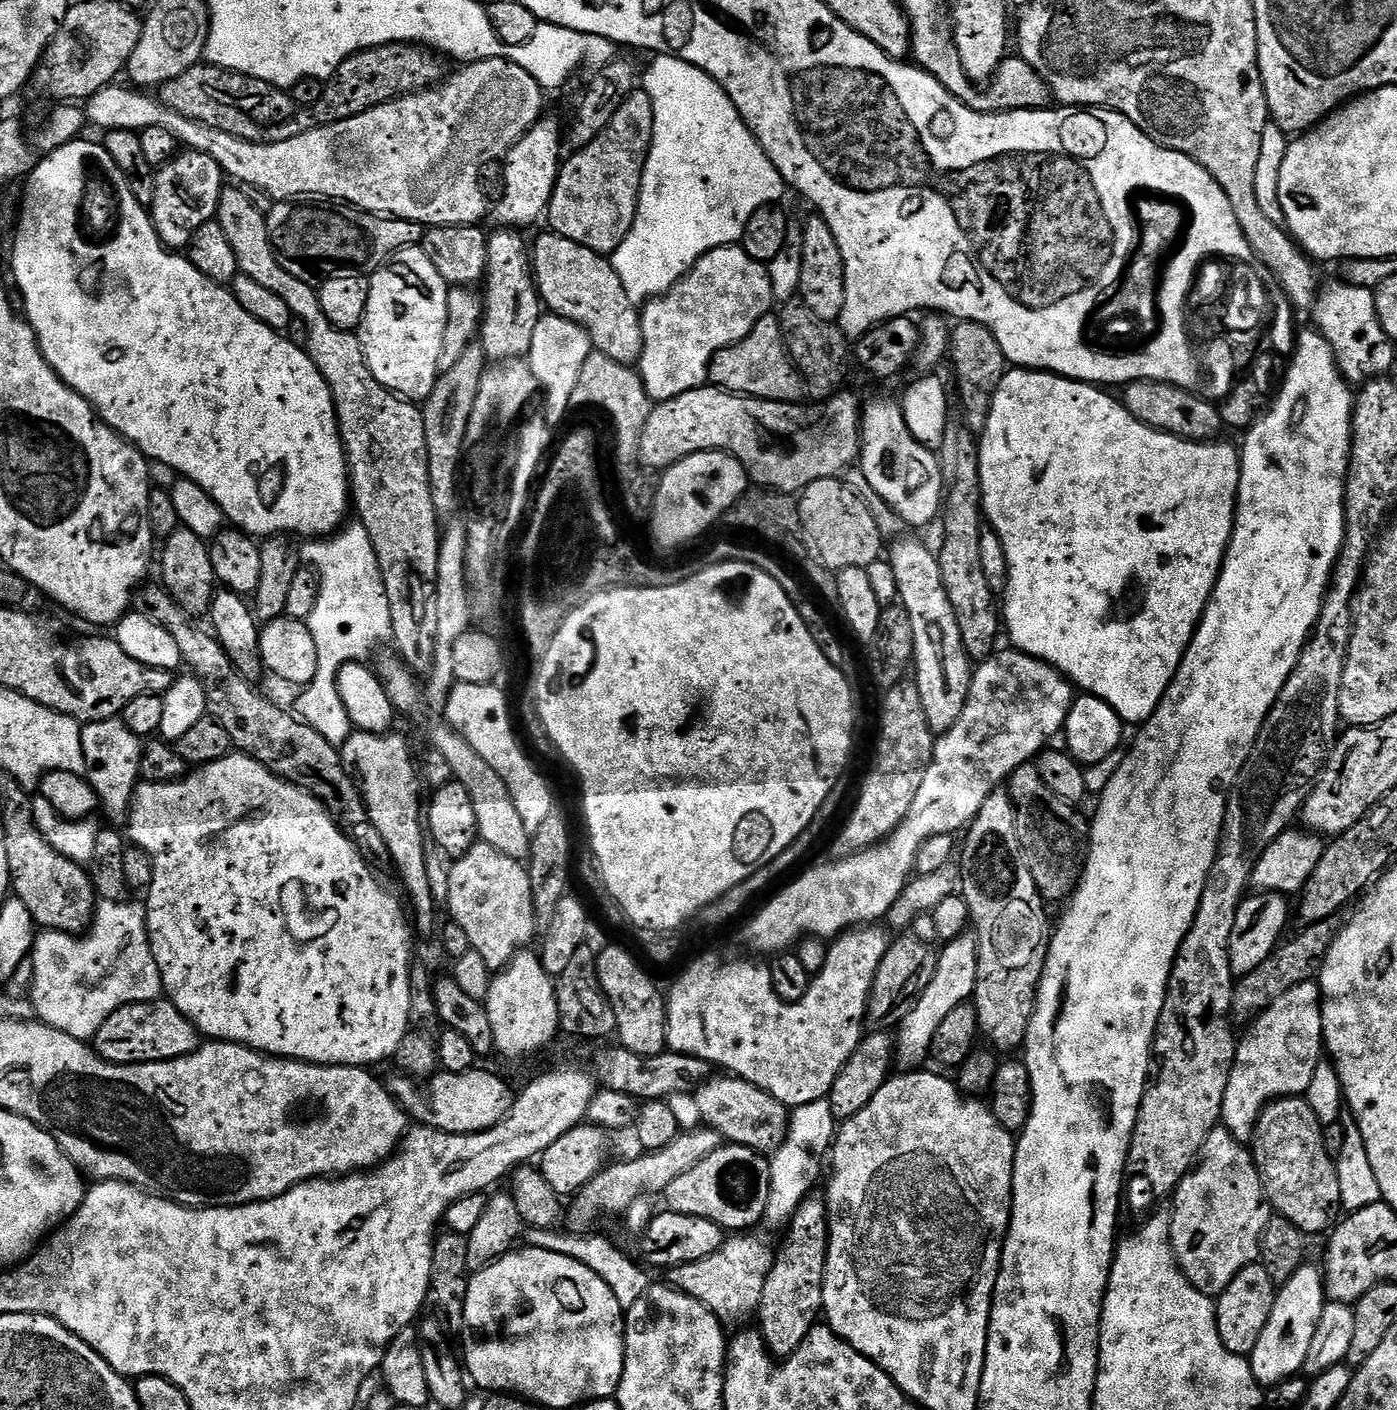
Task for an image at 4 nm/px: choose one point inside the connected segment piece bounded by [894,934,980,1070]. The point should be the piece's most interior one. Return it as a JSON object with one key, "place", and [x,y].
{"place":[954,982]}

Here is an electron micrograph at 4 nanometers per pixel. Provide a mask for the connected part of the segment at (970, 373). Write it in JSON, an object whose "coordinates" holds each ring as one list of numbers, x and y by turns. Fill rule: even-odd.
{"coordinates":[[969,320,959,321,950,332,950,364,956,371,956,392,960,395,960,408,964,411,963,423,973,434,983,433,992,413,994,394,1002,382,1009,362,998,346,998,338,986,326]]}

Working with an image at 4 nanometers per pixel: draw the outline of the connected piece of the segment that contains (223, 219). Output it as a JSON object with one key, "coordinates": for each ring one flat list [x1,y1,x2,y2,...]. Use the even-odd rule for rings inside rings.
{"coordinates":[[226,186,220,191,214,218,222,226,230,246,234,246,239,275,254,278,254,282,278,294,308,335,308,356,314,366,318,366,322,378,326,378,326,386,330,386,332,401,336,404,340,441,348,458,350,500,354,512,360,515,357,516,359,523,364,525,366,534,370,534,386,586,395,655,413,674,427,674,432,670,438,636,436,583,442,524,430,494,424,413,413,401,388,391,374,378,359,335,338,330,330,318,322,314,319,291,302,282,302,278,294,278,290,270,282,270,270,242,267,215,251,201,243,187]]}

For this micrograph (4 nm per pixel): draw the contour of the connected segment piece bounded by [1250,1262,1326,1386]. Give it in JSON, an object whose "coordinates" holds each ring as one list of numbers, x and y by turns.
{"coordinates":[[1311,1262,1301,1264,1290,1282,1279,1285,1270,1322,1266,1322,1266,1330,1262,1330,1258,1346,1254,1346,1250,1357,1252,1373,1261,1386,1276,1384,1303,1369,1306,1350,1310,1350,1310,1338,1314,1338,1314,1330,1325,1303,1324,1273]]}

